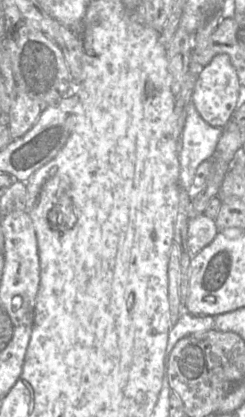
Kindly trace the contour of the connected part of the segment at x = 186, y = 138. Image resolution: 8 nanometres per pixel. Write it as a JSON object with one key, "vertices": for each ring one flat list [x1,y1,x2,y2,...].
{"vertices":[[191,101,187,108,180,147,180,187,187,193,194,185,198,167,214,156,222,130,205,122]]}

